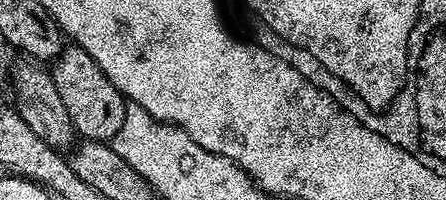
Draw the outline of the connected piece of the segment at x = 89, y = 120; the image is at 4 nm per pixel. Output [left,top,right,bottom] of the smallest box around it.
[53,44,129,143]

